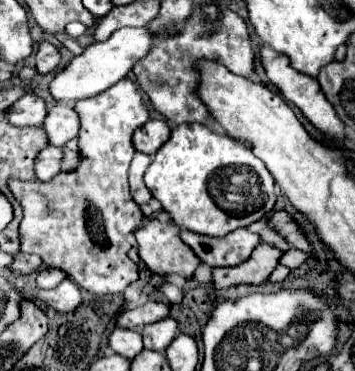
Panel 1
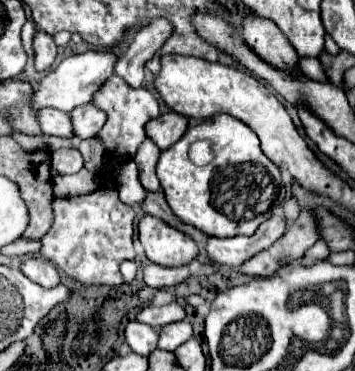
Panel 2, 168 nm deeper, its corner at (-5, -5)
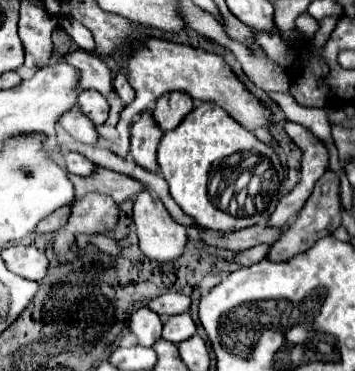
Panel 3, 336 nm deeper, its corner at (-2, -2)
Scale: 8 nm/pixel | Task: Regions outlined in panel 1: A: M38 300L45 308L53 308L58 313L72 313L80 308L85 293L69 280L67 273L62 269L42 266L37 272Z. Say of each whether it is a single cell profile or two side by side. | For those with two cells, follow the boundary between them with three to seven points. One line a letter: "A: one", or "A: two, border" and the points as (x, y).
A: two, border (67, 278), (52, 288), (38, 288)

